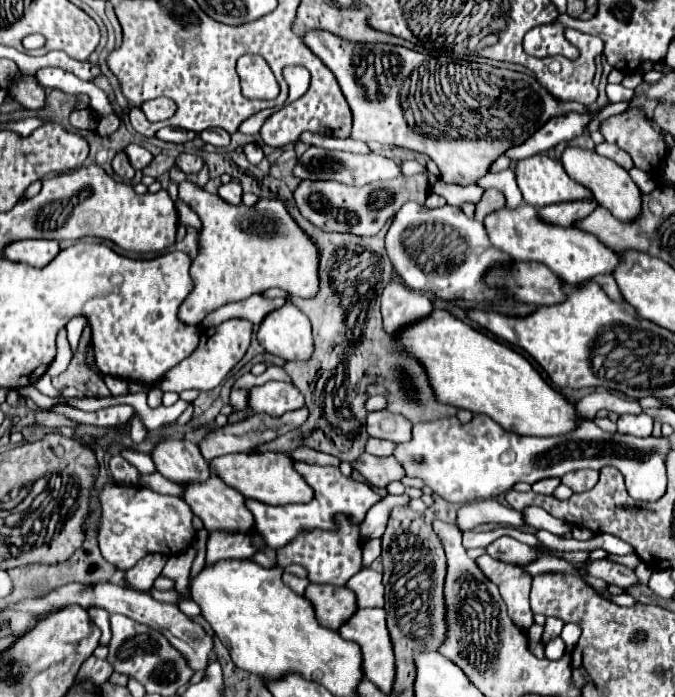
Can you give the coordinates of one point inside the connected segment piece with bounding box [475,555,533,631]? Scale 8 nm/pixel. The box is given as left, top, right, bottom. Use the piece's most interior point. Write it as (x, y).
(513, 582)

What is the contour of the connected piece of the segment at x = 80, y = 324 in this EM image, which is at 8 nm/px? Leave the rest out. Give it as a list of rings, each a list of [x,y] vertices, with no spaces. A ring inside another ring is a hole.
[[[75,315],[69,319],[67,323],[67,337],[69,337],[69,343],[71,343],[71,349],[75,351],[77,349],[77,341],[81,337],[81,331],[85,327],[85,317],[83,315]]]

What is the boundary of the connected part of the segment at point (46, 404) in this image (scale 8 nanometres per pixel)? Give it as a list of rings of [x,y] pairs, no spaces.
[[[29,385],[29,387],[21,387],[21,389],[17,389],[21,395],[29,395],[41,409],[49,409],[51,405],[57,403],[59,399],[53,397],[47,397],[47,395],[43,395],[43,393],[39,393],[33,385]]]

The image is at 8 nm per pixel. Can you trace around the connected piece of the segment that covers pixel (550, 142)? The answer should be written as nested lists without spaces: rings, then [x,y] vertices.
[[[569,113],[563,117],[555,117],[551,121],[547,121],[537,133],[531,135],[531,139],[527,139],[525,143],[509,149],[505,155],[511,157],[513,161],[531,157],[535,153],[541,153],[549,147],[557,147],[559,143],[567,143],[575,137],[579,137],[585,129],[585,125],[591,121],[595,113],[589,115],[577,115],[577,113]]]

